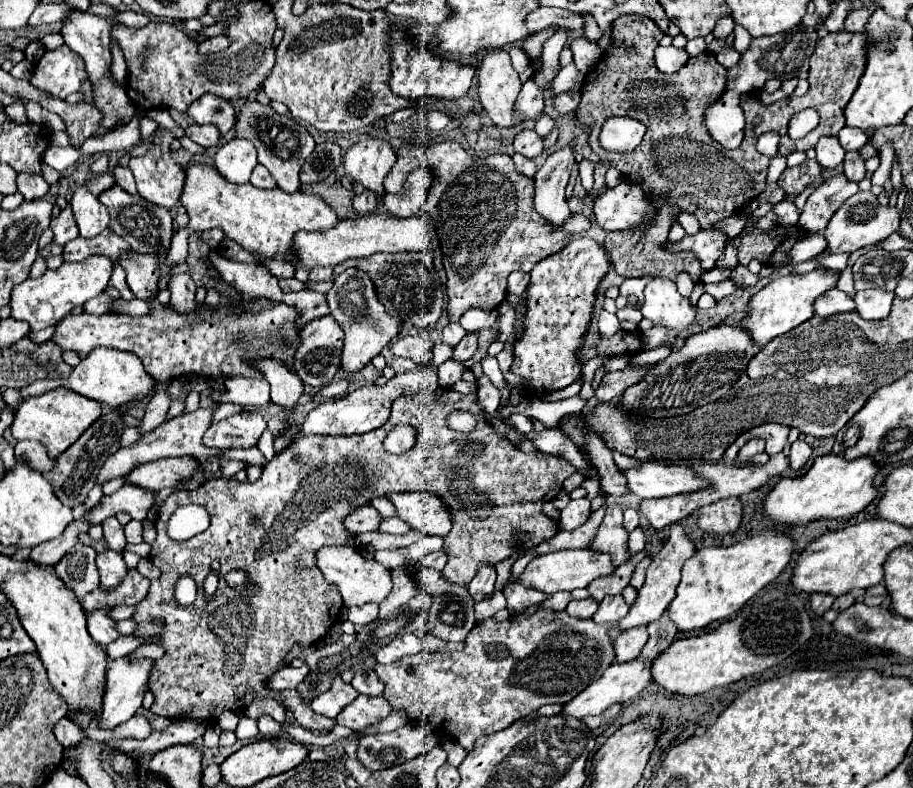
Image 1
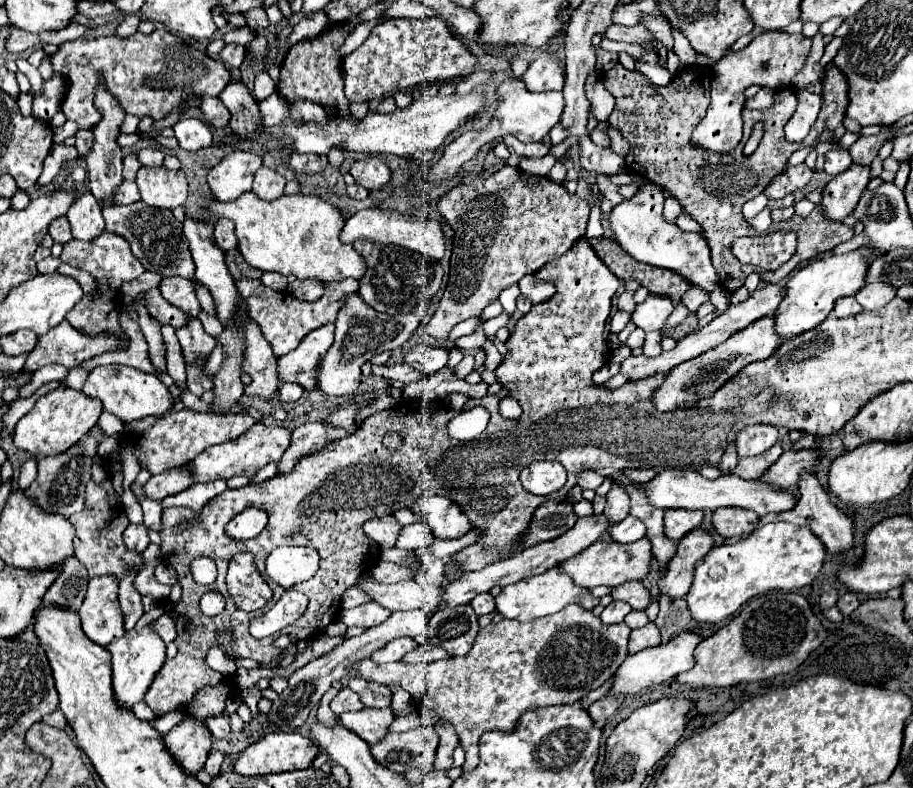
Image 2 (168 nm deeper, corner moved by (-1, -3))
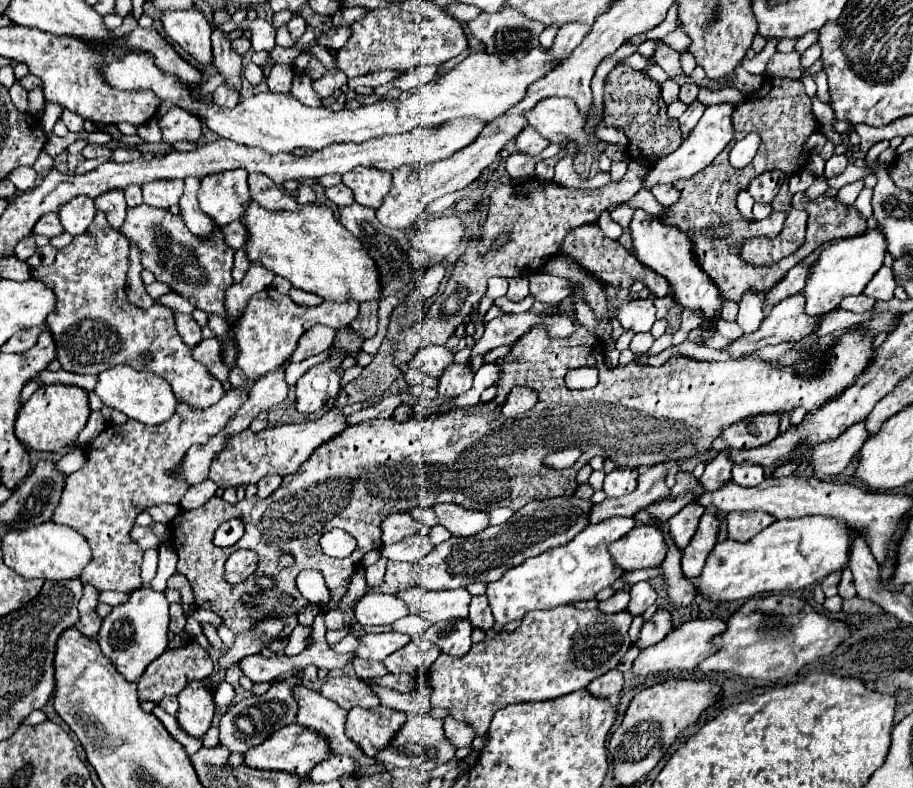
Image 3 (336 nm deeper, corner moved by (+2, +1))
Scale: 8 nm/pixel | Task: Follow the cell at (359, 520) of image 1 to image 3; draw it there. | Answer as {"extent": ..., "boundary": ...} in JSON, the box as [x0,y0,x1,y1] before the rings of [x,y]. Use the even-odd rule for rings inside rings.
{"extent":[381,514,429,544],"boundary":[[[411,514],[387,516],[381,530],[383,530],[383,536],[381,536],[383,544],[395,544],[395,542],[399,542],[399,540],[403,540],[415,532],[421,532],[423,536],[429,534],[429,528],[425,524],[421,524],[419,520],[415,520]]]}

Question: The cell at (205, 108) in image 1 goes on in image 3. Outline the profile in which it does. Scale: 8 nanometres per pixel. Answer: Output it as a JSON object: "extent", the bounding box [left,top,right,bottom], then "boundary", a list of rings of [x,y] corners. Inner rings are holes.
{"extent":[213,84,239,108],"boundary":[[[221,84],[221,86],[213,92],[213,102],[215,102],[217,106],[231,108],[231,106],[235,106],[235,104],[239,102],[239,92],[233,90],[233,88],[229,88],[229,86],[225,86],[225,84]]]}

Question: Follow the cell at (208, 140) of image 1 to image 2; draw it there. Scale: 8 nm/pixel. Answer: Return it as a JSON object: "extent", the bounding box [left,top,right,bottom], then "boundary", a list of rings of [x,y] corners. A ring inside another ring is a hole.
{"extent":[174,118,212,150],"boundary":[[[196,118],[176,122],[174,136],[178,138],[178,142],[184,150],[200,150],[200,148],[208,148],[212,144],[210,126]]]}

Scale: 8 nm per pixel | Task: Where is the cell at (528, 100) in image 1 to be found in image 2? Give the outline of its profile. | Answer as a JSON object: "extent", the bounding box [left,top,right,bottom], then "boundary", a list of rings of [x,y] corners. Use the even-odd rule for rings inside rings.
{"extent":[522,56,564,92],"boundary":[[[542,56],[528,66],[522,80],[528,90],[538,90],[538,92],[562,90],[564,86],[562,72],[564,64],[560,60],[556,60],[554,56]]]}

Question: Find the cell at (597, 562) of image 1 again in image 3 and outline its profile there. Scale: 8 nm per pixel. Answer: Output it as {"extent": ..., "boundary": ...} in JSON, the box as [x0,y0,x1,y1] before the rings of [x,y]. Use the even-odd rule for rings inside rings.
{"extent":[611,526,667,570],"boundary":[[[635,526],[629,534],[611,544],[611,556],[625,570],[661,566],[667,554],[663,530],[657,526]]]}

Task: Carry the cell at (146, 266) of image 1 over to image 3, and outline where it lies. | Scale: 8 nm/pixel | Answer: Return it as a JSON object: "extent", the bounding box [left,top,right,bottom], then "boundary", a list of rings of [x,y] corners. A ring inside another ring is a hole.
{"extent":[175,312,201,350],"boundary":[[[175,312],[175,318],[177,318],[177,332],[181,334],[183,342],[193,350],[201,342],[201,328],[199,328],[199,324],[193,320],[191,314]]]}

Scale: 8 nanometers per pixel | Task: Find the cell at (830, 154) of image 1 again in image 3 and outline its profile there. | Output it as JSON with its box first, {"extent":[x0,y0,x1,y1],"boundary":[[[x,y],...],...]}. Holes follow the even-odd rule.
{"extent":[825,154,847,178],"boundary":[[[841,154],[841,156],[831,156],[827,162],[825,162],[825,176],[827,178],[833,178],[833,176],[839,176],[845,168],[847,168],[847,156]]]}

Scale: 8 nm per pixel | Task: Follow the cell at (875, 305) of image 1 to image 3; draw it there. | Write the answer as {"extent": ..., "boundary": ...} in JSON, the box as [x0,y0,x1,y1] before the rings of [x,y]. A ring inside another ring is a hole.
{"extent":[863,266,895,300],"boundary":[[[883,266],[873,280],[867,284],[863,290],[867,296],[873,296],[875,300],[891,300],[895,290],[895,280],[893,280],[893,270],[889,266]]]}

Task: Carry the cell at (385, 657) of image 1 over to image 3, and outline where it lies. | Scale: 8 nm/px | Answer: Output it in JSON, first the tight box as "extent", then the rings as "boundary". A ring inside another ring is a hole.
{"extent":[349,626,409,660],"boundary":[[[353,626],[349,630],[349,634],[353,634],[359,640],[355,656],[363,658],[363,660],[383,660],[409,642],[407,634],[401,634],[401,632],[367,634],[361,626]]]}

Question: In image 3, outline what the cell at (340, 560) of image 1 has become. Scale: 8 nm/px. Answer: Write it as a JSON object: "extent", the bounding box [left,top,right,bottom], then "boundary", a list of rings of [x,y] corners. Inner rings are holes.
{"extent":[397,588,471,624],"boundary":[[[407,588],[401,590],[397,596],[401,596],[409,604],[411,614],[423,616],[431,624],[445,622],[445,620],[463,620],[469,616],[467,608],[471,602],[471,594],[465,588],[441,590],[441,592]]]}

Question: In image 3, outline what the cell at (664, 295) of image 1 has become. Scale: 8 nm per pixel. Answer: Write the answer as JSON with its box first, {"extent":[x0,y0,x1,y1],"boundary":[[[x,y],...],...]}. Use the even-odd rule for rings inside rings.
{"extent":[611,298,655,332],"boundary":[[[637,298],[637,300],[629,300],[621,306],[615,308],[615,312],[611,314],[613,318],[617,318],[617,322],[625,328],[625,330],[633,330],[633,332],[649,332],[653,322],[655,322],[655,306],[653,306],[653,298]]]}

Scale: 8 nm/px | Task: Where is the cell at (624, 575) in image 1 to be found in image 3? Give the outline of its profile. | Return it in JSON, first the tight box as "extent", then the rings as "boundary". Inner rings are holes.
{"extent":[629,582,657,616],"boundary":[[[637,582],[631,586],[631,600],[629,600],[629,612],[633,616],[641,616],[657,598],[655,590],[651,588],[649,582]]]}

